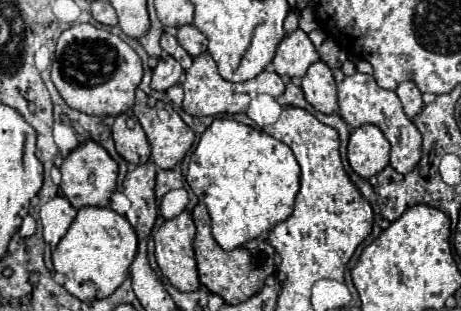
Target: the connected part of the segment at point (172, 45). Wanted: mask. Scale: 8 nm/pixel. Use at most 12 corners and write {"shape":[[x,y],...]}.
{"shape":[[171,33],[161,35],[161,47],[177,61],[187,55]]}

